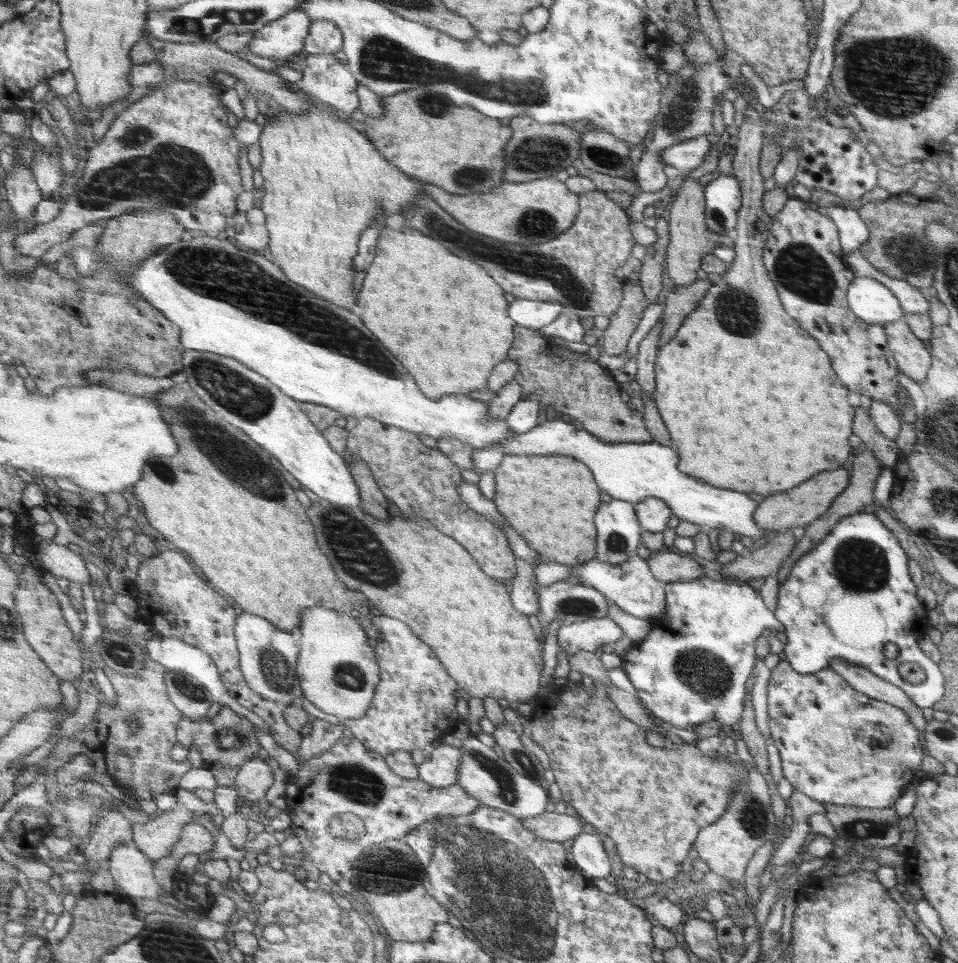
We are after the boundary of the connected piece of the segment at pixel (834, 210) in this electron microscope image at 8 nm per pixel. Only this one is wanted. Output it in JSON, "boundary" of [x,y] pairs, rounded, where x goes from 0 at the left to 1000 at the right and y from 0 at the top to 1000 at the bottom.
{"boundary":[[[866,214],[865,216],[855,216],[854,219],[867,225],[874,234],[876,249],[883,264],[897,261],[899,255],[907,248],[908,240],[900,226],[897,225],[894,217]]]}

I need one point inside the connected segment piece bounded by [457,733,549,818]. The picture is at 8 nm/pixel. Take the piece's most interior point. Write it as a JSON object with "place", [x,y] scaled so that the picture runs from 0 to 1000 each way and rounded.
{"place":[503,804]}

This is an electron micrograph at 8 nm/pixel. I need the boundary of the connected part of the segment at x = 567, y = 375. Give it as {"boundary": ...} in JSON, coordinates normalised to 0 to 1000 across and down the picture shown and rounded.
{"boundary":[[[546,339],[537,341],[538,351],[529,372],[538,374],[541,384],[537,395],[542,399],[544,415],[559,410],[565,424],[576,423],[582,432],[602,436],[614,450],[621,451],[637,461],[678,460],[678,450],[672,444],[670,432],[662,430],[647,413],[647,402],[623,375],[612,374],[613,367],[602,367],[590,358],[577,356],[564,347]]]}

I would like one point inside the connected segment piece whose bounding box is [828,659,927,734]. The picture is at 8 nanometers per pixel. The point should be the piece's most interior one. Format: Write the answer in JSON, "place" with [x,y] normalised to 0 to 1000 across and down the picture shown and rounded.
{"place":[898,704]}

